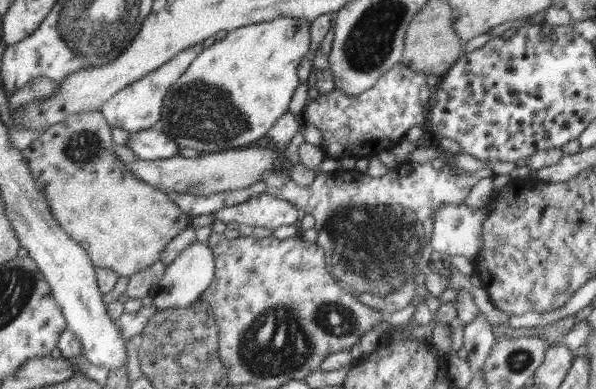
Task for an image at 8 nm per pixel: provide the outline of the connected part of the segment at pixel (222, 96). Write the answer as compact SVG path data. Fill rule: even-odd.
M279 17L228 31L224 39L204 48L175 85L171 86L163 102L162 122L151 128L162 131L181 149L190 148L201 154L247 147L266 137L275 122L288 112L293 94L300 85L297 66L309 52L310 26L309 20Z

